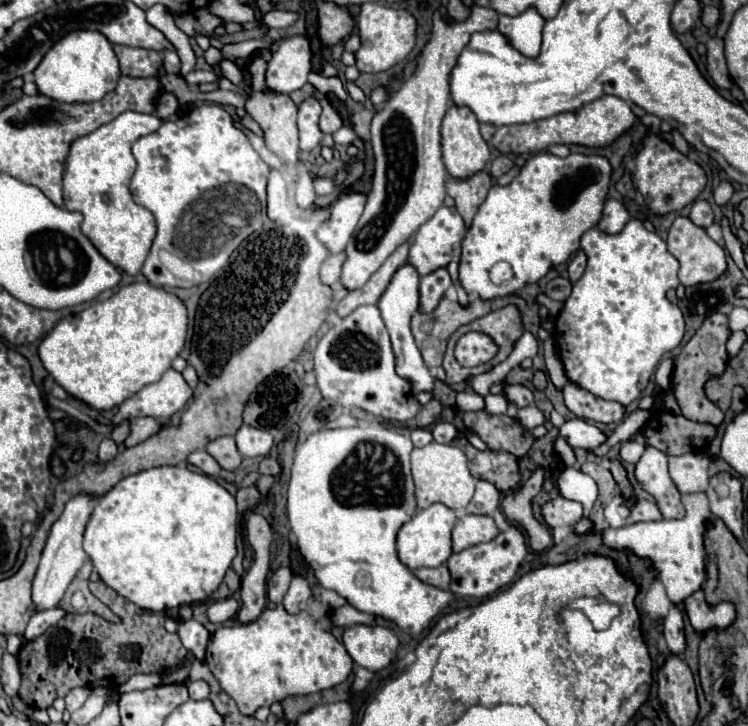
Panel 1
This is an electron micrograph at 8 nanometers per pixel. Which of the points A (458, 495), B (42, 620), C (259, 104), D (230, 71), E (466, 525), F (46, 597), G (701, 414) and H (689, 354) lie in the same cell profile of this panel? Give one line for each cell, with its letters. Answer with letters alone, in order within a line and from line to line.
A
B
C
D
E
F
G H

